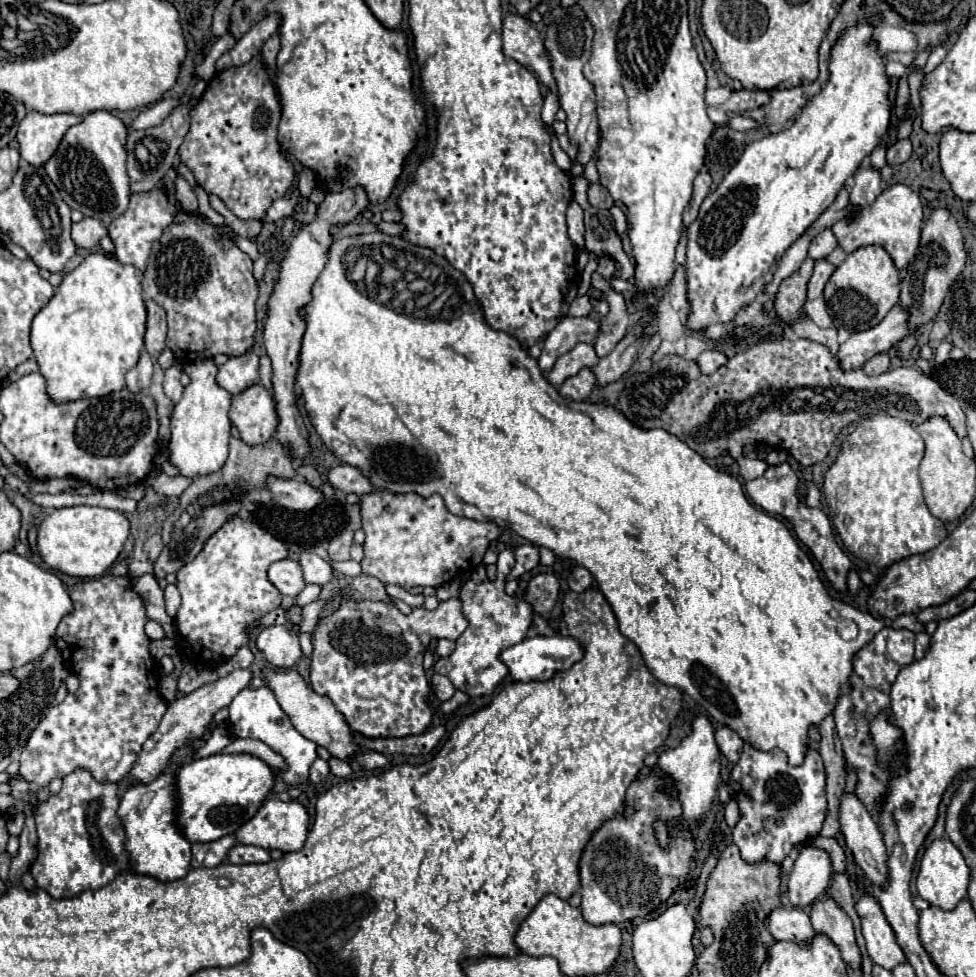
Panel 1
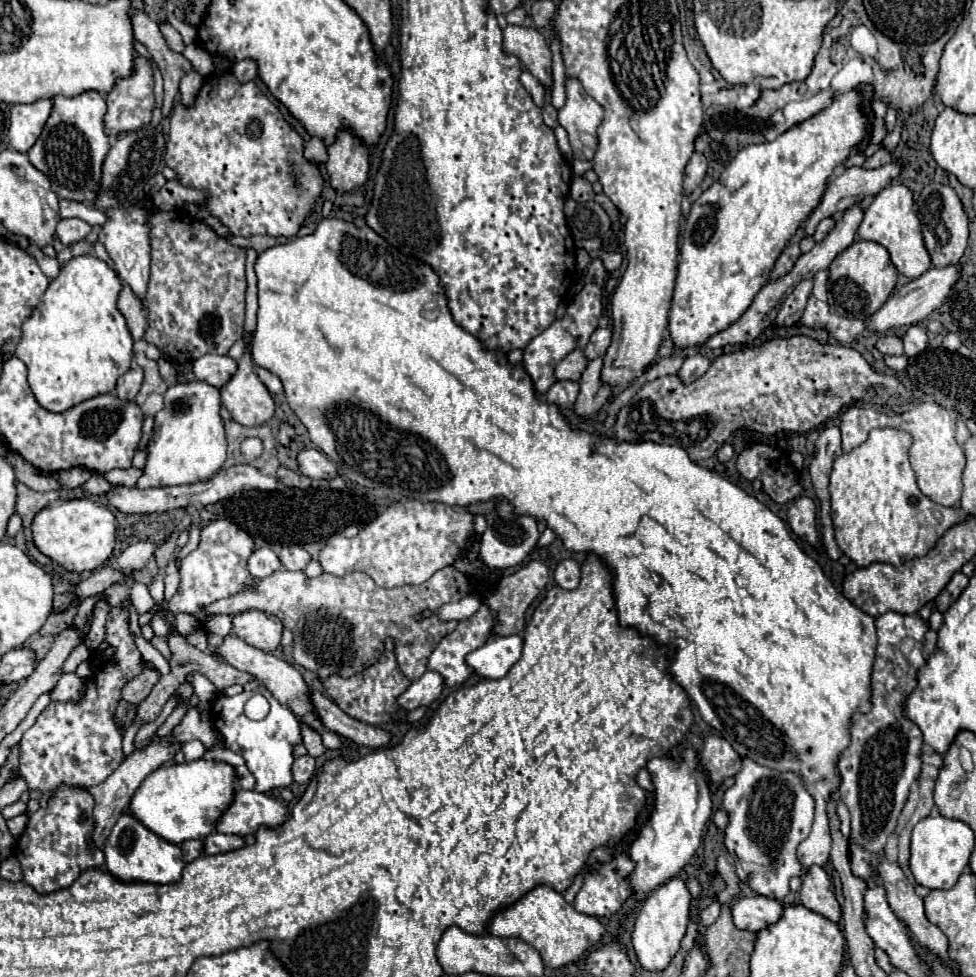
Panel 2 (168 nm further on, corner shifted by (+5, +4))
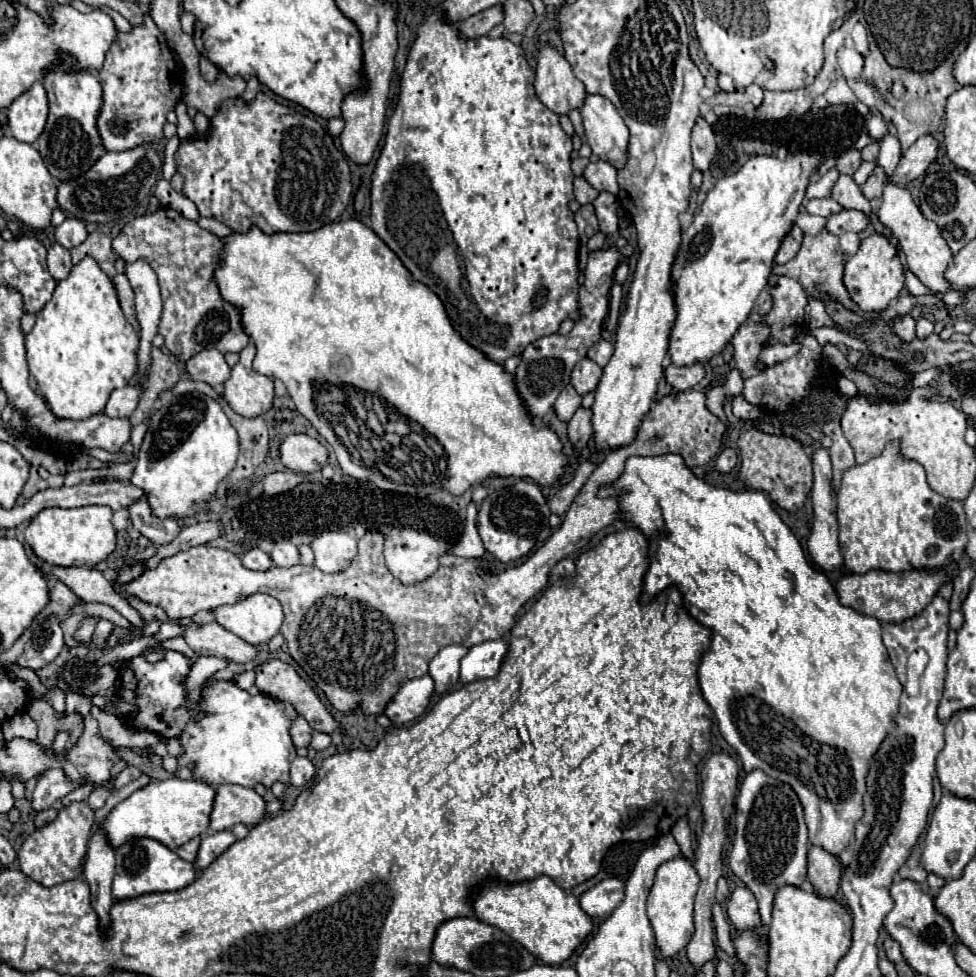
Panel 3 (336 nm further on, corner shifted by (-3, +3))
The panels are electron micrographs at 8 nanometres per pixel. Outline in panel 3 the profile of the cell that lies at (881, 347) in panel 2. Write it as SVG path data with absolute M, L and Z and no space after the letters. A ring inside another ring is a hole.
M904 315L904 317L896 319L892 329L894 329L894 333L896 333L898 337L902 337L904 341L912 341L912 339L916 337L916 321L914 321L912 315Z

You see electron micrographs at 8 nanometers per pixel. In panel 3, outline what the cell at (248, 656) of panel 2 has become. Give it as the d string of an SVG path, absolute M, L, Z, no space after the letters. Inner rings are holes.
M176 619L176 623L184 625L184 633L180 637L198 655L214 655L236 663L246 663L256 657L256 649L250 643L242 641L238 635L226 631L214 621L194 623L192 619Z

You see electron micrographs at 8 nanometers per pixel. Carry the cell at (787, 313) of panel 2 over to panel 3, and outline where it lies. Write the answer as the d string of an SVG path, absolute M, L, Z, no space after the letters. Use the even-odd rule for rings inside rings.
M770 275L768 295L772 299L772 309L762 317L762 325L770 329L764 345L792 343L804 329L792 329L804 325L804 307L806 307L806 291L796 279Z

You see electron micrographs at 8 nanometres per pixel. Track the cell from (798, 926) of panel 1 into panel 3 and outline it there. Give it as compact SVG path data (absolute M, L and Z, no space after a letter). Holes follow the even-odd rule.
M736 887L732 891L732 895L726 901L726 915L738 931L752 929L760 923L758 903L756 903L756 897L750 893L750 889Z

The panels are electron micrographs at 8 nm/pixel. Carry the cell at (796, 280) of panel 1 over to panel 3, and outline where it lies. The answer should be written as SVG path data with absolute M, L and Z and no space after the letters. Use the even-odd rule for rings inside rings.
M794 223L794 225L792 225L792 229L788 231L788 235L782 239L782 245L780 245L780 249L778 249L778 253L776 253L774 261L776 261L778 265L782 265L782 263L790 261L790 259L798 253L800 245L802 245L802 229Z

